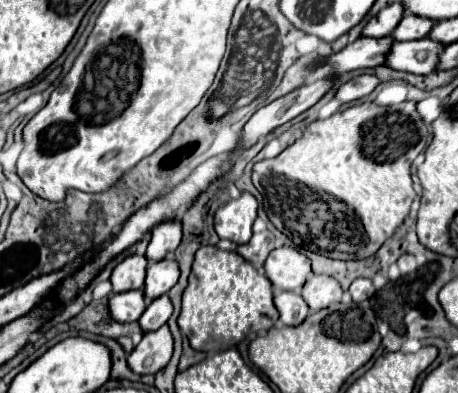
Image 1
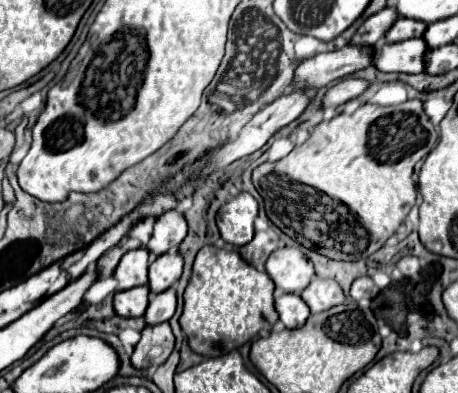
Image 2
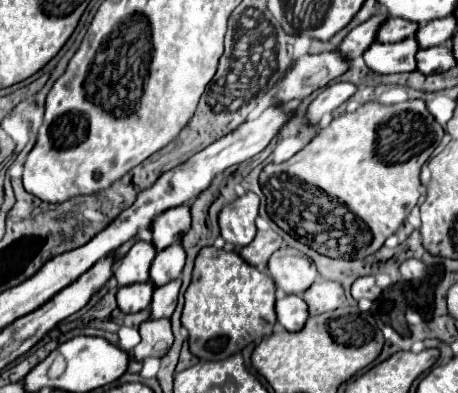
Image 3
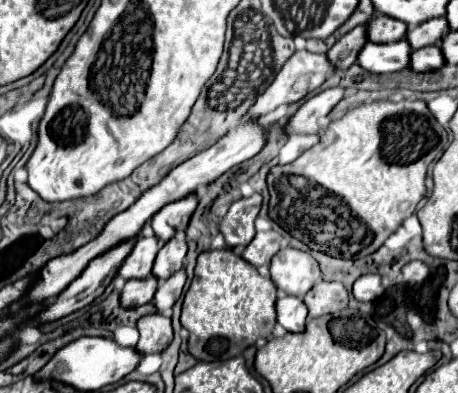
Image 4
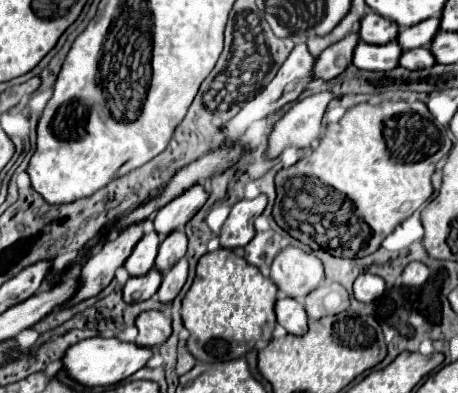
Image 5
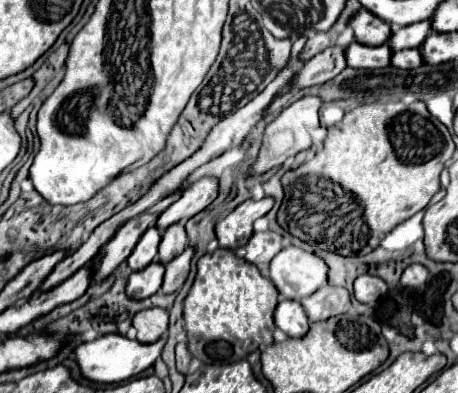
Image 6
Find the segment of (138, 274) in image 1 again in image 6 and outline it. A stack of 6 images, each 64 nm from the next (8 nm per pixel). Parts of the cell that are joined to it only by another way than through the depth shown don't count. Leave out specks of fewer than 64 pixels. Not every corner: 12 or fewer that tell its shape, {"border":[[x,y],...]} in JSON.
{"border":[[148,228],[128,258],[132,272],[154,262],[160,230]]}

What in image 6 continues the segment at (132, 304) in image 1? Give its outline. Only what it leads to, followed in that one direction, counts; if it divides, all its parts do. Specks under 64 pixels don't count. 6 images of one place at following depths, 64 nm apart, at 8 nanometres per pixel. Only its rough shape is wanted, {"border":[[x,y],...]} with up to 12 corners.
{"border":[[152,262],[130,274],[126,294],[134,300],[160,290],[164,266]]}

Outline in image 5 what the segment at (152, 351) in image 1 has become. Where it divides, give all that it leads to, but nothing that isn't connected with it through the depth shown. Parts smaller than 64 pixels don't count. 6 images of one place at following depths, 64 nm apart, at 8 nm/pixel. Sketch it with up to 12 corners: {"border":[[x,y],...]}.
{"border":[[158,310],[136,318],[138,346],[158,348],[172,334],[172,320]]}

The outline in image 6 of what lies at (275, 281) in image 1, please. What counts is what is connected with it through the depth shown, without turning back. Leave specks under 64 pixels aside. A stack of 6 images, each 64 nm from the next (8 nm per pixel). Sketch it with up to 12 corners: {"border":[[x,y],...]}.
{"border":[[288,246],[270,262],[284,298],[302,300],[326,282],[326,262]]}

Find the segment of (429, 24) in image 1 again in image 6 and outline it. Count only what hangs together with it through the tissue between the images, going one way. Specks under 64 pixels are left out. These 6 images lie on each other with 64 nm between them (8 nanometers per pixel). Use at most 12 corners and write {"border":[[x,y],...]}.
{"border":[[360,10],[350,26],[360,44],[386,44],[392,30]]}

